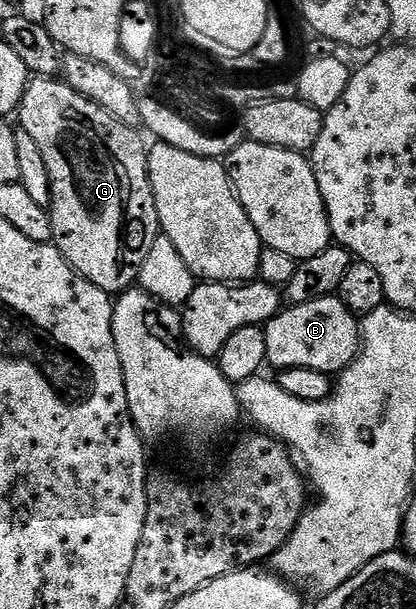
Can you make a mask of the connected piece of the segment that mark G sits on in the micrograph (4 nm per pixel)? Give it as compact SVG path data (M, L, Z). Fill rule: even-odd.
M36 77L35 79L29 80L28 86L26 87L26 95L22 99L18 110L18 121L19 128L26 131L26 135L30 135L30 139L34 139L34 143L38 143L38 151L42 151L42 159L46 162L46 171L50 173L50 191L52 192L52 204L50 206L50 212L52 214L52 239L51 244L55 245L56 250L64 256L66 263L70 263L72 270L78 275L82 275L90 283L94 283L94 287L98 287L103 293L109 295L119 295L135 286L140 279L140 272L142 271L142 263L146 263L146 255L150 255L150 247L154 247L154 239L158 239L162 236L160 231L160 220L158 219L158 207L154 203L154 195L152 194L152 184L148 178L148 149L142 138L136 134L135 128L123 125L118 119L114 119L106 111L102 111L102 107L98 107L90 99L86 99L82 95L78 95L78 91L74 91L68 86L62 79L53 79L50 77Z

